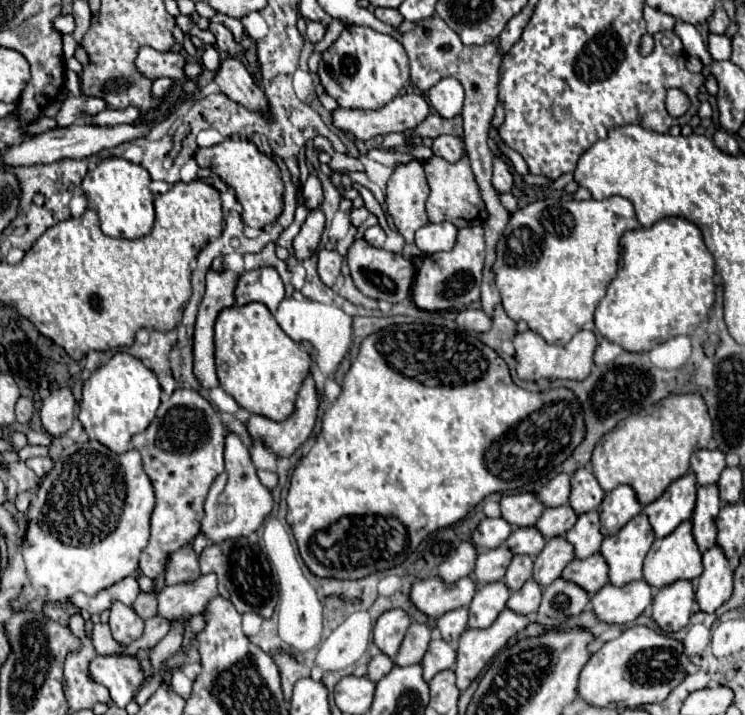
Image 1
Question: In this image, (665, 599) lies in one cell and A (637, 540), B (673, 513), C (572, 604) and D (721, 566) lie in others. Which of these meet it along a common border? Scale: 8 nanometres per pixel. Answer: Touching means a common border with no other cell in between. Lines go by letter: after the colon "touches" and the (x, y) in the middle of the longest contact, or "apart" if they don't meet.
A: apart
B: apart
C: apart
D: touches (694, 595)

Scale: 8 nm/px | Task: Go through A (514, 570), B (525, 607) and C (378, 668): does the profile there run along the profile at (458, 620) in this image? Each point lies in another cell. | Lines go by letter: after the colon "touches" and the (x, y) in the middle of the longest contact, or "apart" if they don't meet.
A: apart
B: apart
C: apart

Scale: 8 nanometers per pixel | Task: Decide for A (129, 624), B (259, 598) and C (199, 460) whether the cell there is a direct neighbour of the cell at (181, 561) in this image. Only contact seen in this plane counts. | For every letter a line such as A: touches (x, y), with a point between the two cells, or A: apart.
A: apart
B: touches (199, 565)
C: touches (174, 551)

